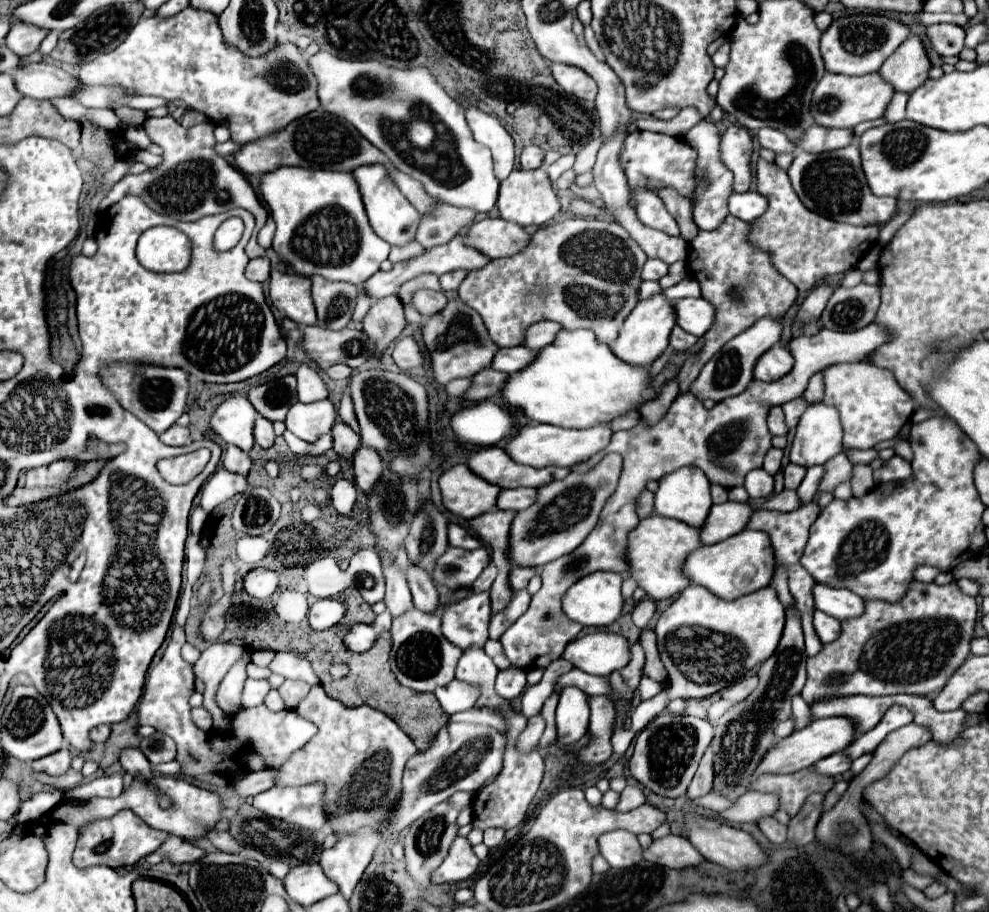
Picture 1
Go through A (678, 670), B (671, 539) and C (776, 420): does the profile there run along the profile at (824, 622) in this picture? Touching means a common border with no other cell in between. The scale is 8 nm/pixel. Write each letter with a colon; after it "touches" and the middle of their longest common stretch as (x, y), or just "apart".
A: apart
B: apart
C: apart

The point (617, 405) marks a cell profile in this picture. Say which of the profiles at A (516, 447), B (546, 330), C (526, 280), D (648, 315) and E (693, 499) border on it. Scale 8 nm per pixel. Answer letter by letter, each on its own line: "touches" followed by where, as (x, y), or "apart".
A: touches (569, 427)
B: touches (551, 342)
C: touches (592, 332)
D: touches (624, 360)
E: apart

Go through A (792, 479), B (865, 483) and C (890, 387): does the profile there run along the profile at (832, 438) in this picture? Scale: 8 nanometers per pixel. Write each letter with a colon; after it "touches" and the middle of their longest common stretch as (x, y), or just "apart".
A: touches (798, 464)
B: apart
C: touches (839, 421)

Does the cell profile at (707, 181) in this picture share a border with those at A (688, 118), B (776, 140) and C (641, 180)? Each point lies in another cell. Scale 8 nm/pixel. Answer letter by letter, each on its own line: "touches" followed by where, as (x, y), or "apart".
A: touches (692, 127)
B: apart
C: touches (694, 164)

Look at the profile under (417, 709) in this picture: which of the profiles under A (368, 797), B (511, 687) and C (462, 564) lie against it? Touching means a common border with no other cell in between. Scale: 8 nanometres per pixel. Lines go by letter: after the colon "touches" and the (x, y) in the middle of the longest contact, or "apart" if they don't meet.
A: touches (378, 710)
B: apart
C: apart

